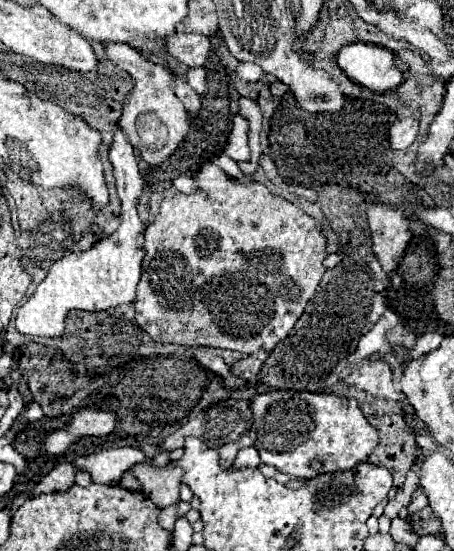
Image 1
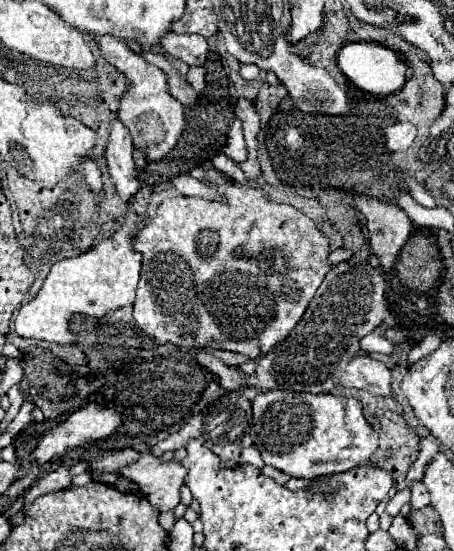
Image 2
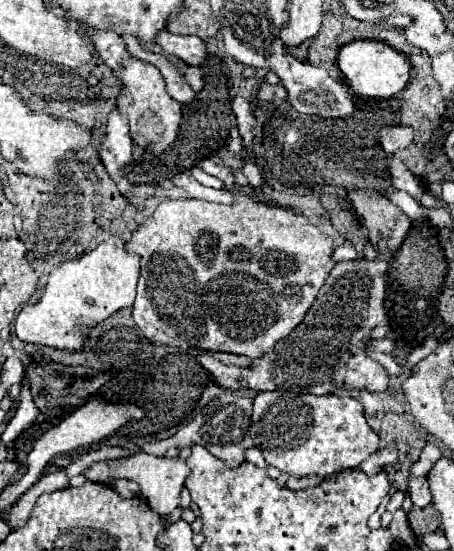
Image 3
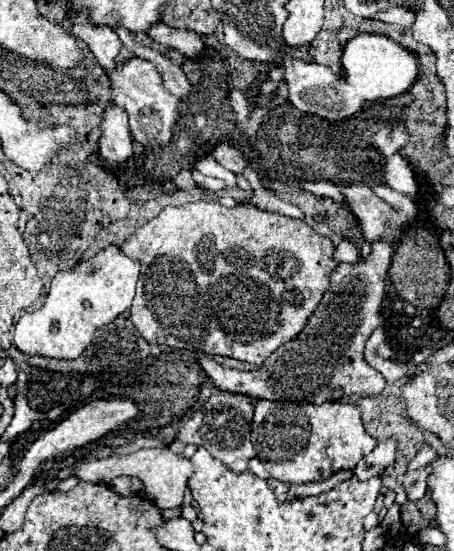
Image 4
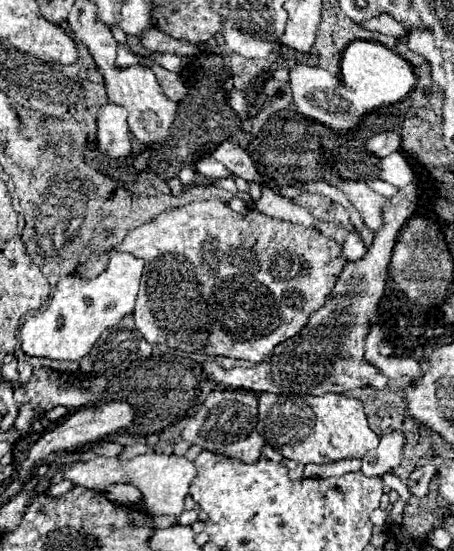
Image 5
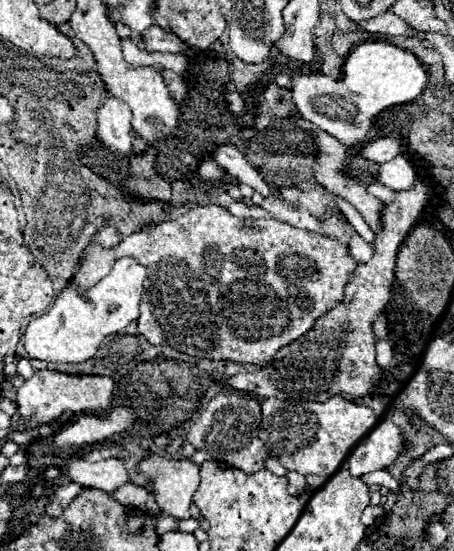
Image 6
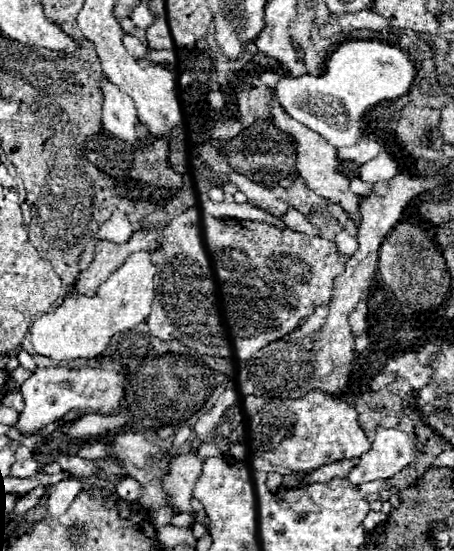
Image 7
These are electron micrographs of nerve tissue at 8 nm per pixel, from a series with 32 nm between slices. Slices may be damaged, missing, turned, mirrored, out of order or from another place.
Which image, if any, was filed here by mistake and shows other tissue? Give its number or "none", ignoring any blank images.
none

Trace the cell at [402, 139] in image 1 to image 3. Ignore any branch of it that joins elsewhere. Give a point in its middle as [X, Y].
[393, 139]

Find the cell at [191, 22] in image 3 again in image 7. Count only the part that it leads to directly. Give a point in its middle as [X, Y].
[177, 0]

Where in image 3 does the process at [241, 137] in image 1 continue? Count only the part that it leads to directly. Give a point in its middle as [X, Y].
[236, 146]

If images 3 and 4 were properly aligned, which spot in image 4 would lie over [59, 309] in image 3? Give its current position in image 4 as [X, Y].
[58, 313]

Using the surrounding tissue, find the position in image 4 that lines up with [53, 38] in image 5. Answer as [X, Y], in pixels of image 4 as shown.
[50, 40]

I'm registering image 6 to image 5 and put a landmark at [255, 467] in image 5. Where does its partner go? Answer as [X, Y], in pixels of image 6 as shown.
[254, 479]

